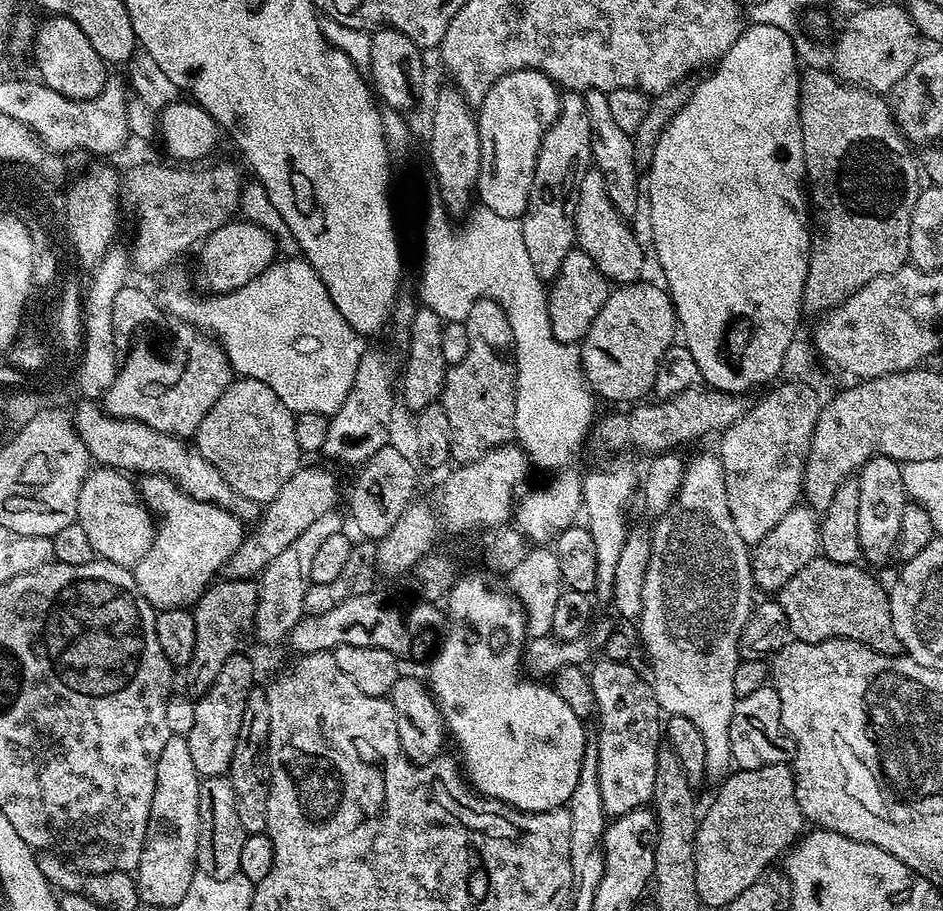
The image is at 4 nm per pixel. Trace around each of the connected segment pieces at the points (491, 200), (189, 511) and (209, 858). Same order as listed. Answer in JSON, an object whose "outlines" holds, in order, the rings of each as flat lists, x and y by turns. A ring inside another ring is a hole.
{"outlines":[[[514,70,502,78,498,78,498,82,494,82,490,94,486,94,486,98,479,104,478,123,480,125,480,141,482,142,482,166,480,167,480,177,476,183,476,190,479,203,485,208,494,210,494,214,498,214,498,218,520,220,524,211,527,210,530,202,530,186,534,186,534,166,538,162,538,150,542,146,542,138,546,134,546,130,550,130,550,126,558,118,561,95,561,89,546,74,542,74,538,70]],[[147,477,145,484,148,485,142,488,142,499,154,517,154,535,150,555,142,558,134,569,136,584,153,609,187,609,201,597,196,592,196,500,187,496,174,481,164,477]],[[204,778,200,780,200,837,196,867,216,882,232,882,240,876,242,846,246,839,244,820,240,817,236,788,228,778]]]}

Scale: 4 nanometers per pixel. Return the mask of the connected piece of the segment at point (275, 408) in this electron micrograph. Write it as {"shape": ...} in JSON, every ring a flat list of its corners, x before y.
{"shape":[[239,379,227,389,199,424,194,437,200,455,214,465,237,493,266,506,274,500,278,488,295,474,302,464,302,453,294,441,298,422,274,390,257,380]]}

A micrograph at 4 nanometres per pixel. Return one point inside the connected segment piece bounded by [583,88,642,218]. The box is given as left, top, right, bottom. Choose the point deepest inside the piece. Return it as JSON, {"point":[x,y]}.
{"point":[613,152]}

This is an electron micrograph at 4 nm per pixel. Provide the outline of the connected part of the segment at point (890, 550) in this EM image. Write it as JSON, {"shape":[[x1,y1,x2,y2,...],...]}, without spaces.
{"shape":[[875,456,864,463,858,473,858,542,860,555,869,565,884,564,893,559,902,530,902,510,906,493,902,482,902,467,885,456]]}

